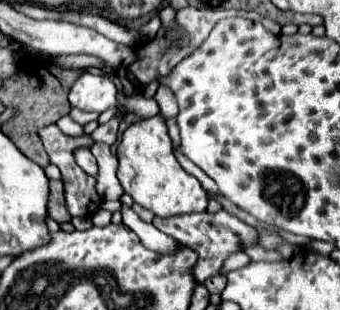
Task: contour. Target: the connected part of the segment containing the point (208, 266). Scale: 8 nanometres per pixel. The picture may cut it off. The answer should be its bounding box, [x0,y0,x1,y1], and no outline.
[152,210,258,282]

